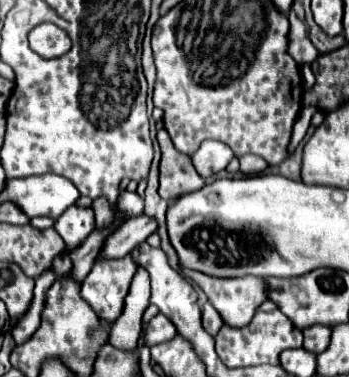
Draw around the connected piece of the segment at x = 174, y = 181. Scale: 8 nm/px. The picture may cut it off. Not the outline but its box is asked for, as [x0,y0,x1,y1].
[157,130,205,202]

